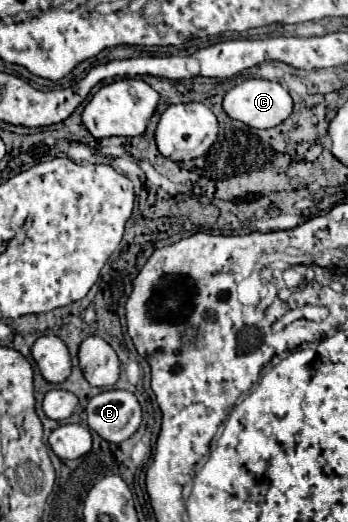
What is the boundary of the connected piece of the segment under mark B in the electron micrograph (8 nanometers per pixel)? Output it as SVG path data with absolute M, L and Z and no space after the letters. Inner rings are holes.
M108 389L94 395L86 405L86 415L90 429L110 443L128 439L142 421L136 395L122 389Z

